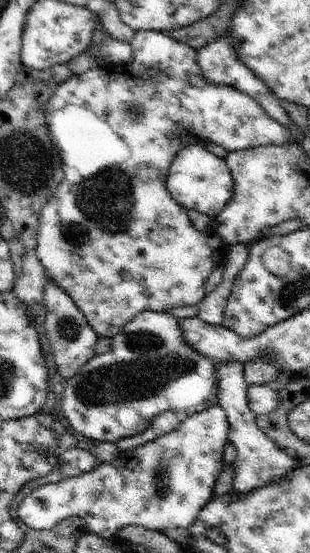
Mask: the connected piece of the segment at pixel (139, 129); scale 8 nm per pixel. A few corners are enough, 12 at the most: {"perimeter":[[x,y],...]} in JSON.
{"perimeter":[[137,31],[48,101],[37,259],[110,340],[231,245],[164,187],[187,145],[289,142]]}

